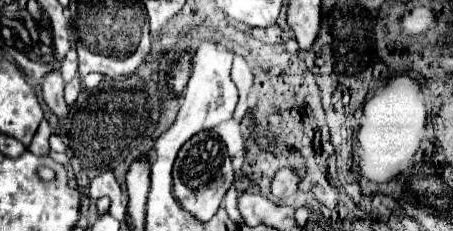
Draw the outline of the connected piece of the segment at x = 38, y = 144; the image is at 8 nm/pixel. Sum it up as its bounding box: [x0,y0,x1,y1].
[31,121,51,155]

